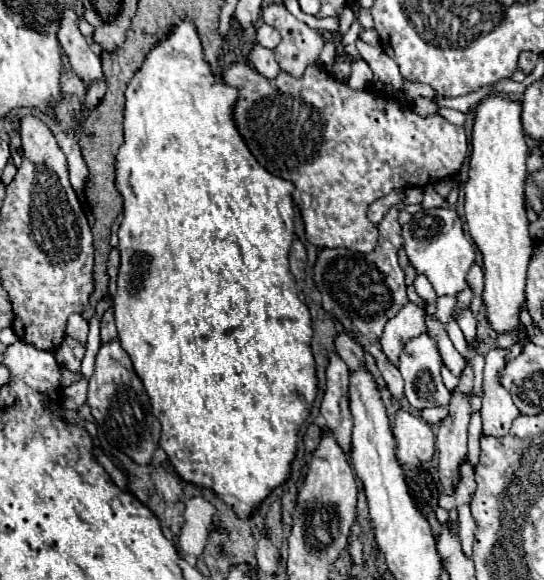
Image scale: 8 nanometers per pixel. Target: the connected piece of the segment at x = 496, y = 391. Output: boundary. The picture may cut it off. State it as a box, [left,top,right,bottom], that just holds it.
[482,348,518,436]

